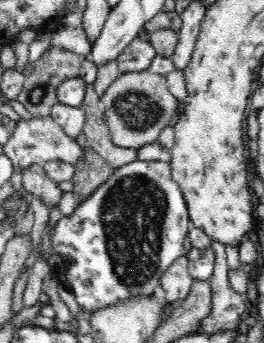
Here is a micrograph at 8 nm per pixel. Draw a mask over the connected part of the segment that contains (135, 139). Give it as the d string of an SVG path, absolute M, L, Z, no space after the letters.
M141 68L139 71L120 74L101 97L103 117L112 144L124 149L136 149L156 143L160 133L171 126L180 112L179 103L166 86L166 77Z

